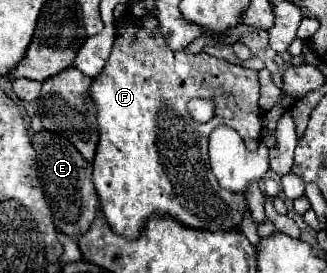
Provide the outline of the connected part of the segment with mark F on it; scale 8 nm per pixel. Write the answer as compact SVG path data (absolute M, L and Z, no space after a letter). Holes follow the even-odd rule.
M129 18L125 20L123 24L119 24L119 32L115 34L115 42L113 42L113 50L111 50L111 56L105 64L105 68L101 70L101 74L97 78L93 78L91 82L91 98L93 98L93 104L97 106L97 126L99 126L99 144L97 144L97 152L95 152L95 158L93 158L93 182L95 182L95 188L97 188L97 194L99 194L99 202L101 202L101 208L105 212L105 218L107 222L111 224L111 228L121 234L121 236L127 236L127 238L135 238L143 226L143 222L153 214L153 212L163 212L163 214L171 214L173 218L177 218L181 224L185 226L193 226L193 228L203 228L203 230L231 230L231 228L239 228L241 224L241 216L243 216L243 210L245 210L245 200L241 198L241 194L233 194L233 192L227 192L223 190L211 168L209 168L209 156L207 156L207 142L209 142L209 134L219 126L219 124L225 124L225 126L231 126L233 130L237 130L237 134L243 138L245 146L249 152L257 150L259 148L259 134L261 134L261 116L259 116L259 80L257 80L257 72L255 70L249 70L245 66L237 66L237 64L231 64L227 60L219 60L219 58L213 58L205 52L199 52L199 54L189 54L187 50L169 50L169 46L165 46L165 40L163 40L163 34L161 30L157 32L151 32L143 26L143 20L141 18ZM191 98L205 98L205 100L211 100L215 104L215 114L209 122L193 122L193 118L189 118L189 110L187 110L187 104Z

